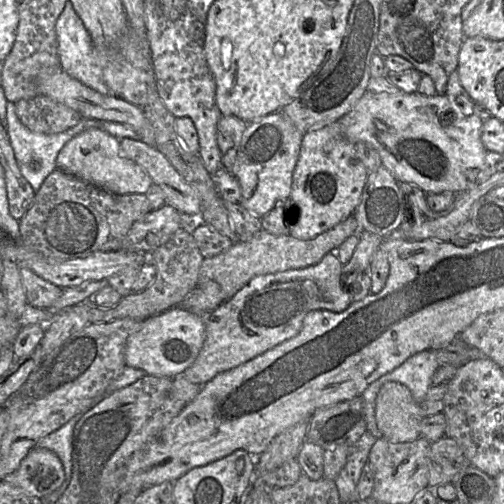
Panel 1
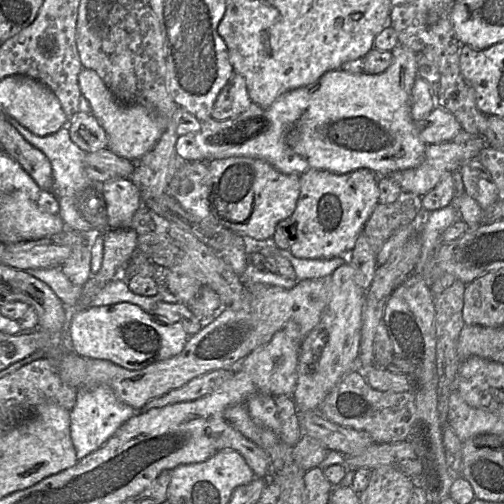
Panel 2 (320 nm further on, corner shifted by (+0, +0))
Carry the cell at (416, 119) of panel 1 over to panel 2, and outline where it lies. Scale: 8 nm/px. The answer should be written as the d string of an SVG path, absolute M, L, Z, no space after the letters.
M399 44L391 53L390 66L380 74L365 72L353 74L336 69L326 72L311 85L284 93L271 106L265 108L263 119L267 121L267 129L255 137L245 138L238 144L231 143L231 140L245 129L245 125L241 123L237 123L232 128L235 132L229 130L216 137L204 135L200 130L197 133L178 136L175 146L176 154L179 159L202 162L240 156L258 158L267 161L283 174L299 175L310 169L334 174L368 169L377 176L382 176L414 168L422 163L427 146L420 139L415 121L411 117L411 91L418 77L416 53Z

